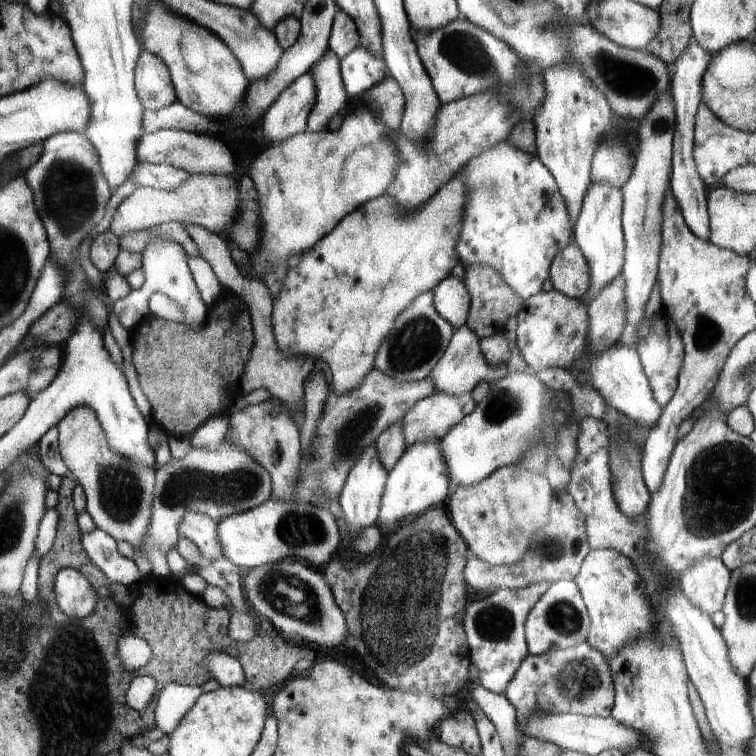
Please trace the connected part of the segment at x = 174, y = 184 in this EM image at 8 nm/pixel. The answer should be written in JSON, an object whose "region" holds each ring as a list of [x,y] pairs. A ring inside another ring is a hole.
{"region":[[[142,163],[135,170],[136,186],[154,187],[165,191],[173,191],[181,187],[188,179],[184,169],[164,163]]]}

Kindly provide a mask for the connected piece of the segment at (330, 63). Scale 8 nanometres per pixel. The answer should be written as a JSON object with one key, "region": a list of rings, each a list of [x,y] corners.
{"region":[[[327,50],[321,61],[310,70],[317,83],[317,102],[308,118],[310,132],[328,129],[330,120],[344,112],[350,103],[341,79],[339,60],[333,52]]]}

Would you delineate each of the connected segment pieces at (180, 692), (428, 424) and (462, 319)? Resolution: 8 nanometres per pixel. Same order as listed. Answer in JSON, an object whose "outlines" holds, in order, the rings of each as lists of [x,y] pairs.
{"outlines":[[[[168,683],[157,694],[156,727],[168,736],[197,703],[202,693],[199,686]]],[[[436,392],[415,402],[402,418],[407,446],[422,441],[440,440],[476,408],[472,392],[462,393],[460,397]]],[[[448,275],[433,290],[433,301],[437,313],[454,329],[466,325],[470,310],[470,294],[465,282],[456,275]]]]}

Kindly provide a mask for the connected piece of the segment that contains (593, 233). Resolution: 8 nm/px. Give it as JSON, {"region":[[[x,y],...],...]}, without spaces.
{"region":[[[592,183],[585,196],[584,206],[576,225],[572,226],[572,240],[584,252],[589,263],[590,284],[583,301],[589,304],[597,294],[606,290],[624,272],[624,190],[606,183]]]}

